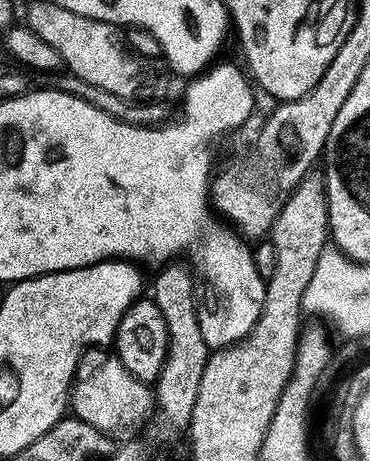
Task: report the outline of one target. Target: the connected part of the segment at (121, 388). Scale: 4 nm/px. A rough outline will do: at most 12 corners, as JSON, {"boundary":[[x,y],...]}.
{"boundary":[[108,348],[84,351],[75,417],[128,440],[154,414],[154,390]]}

